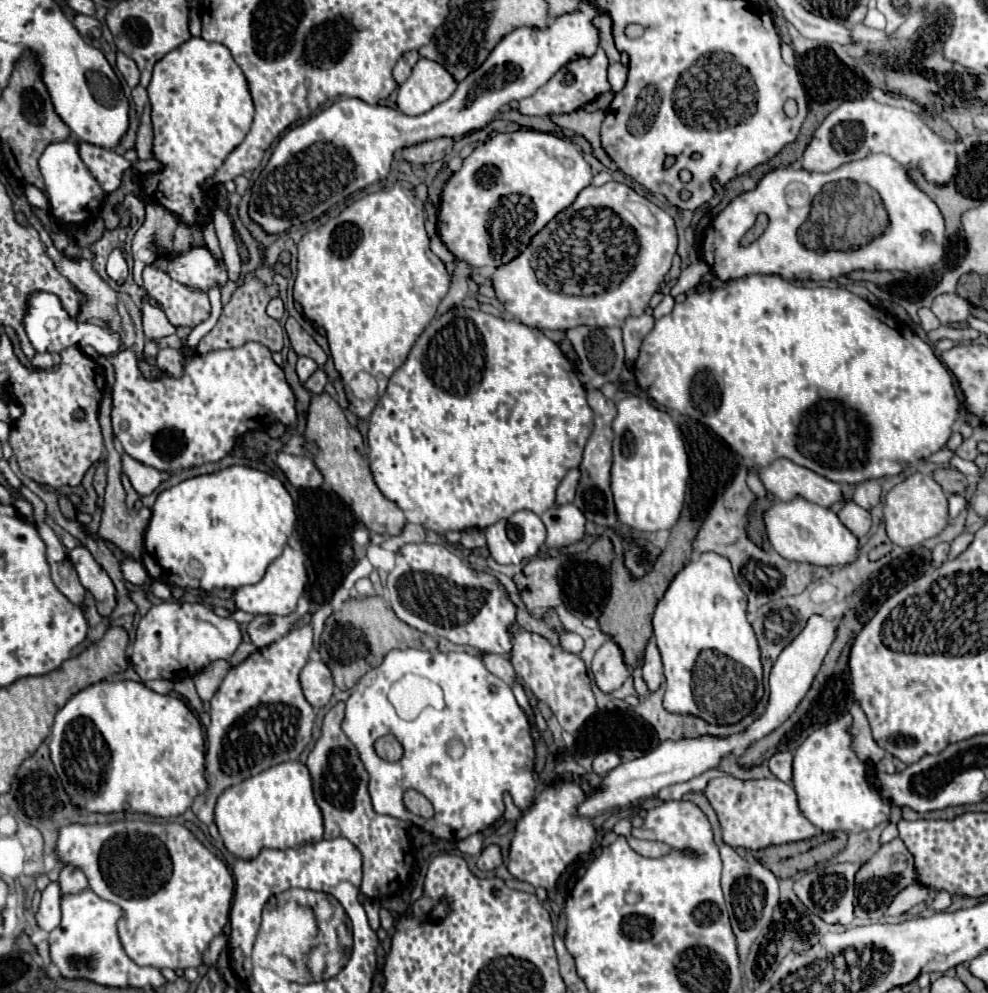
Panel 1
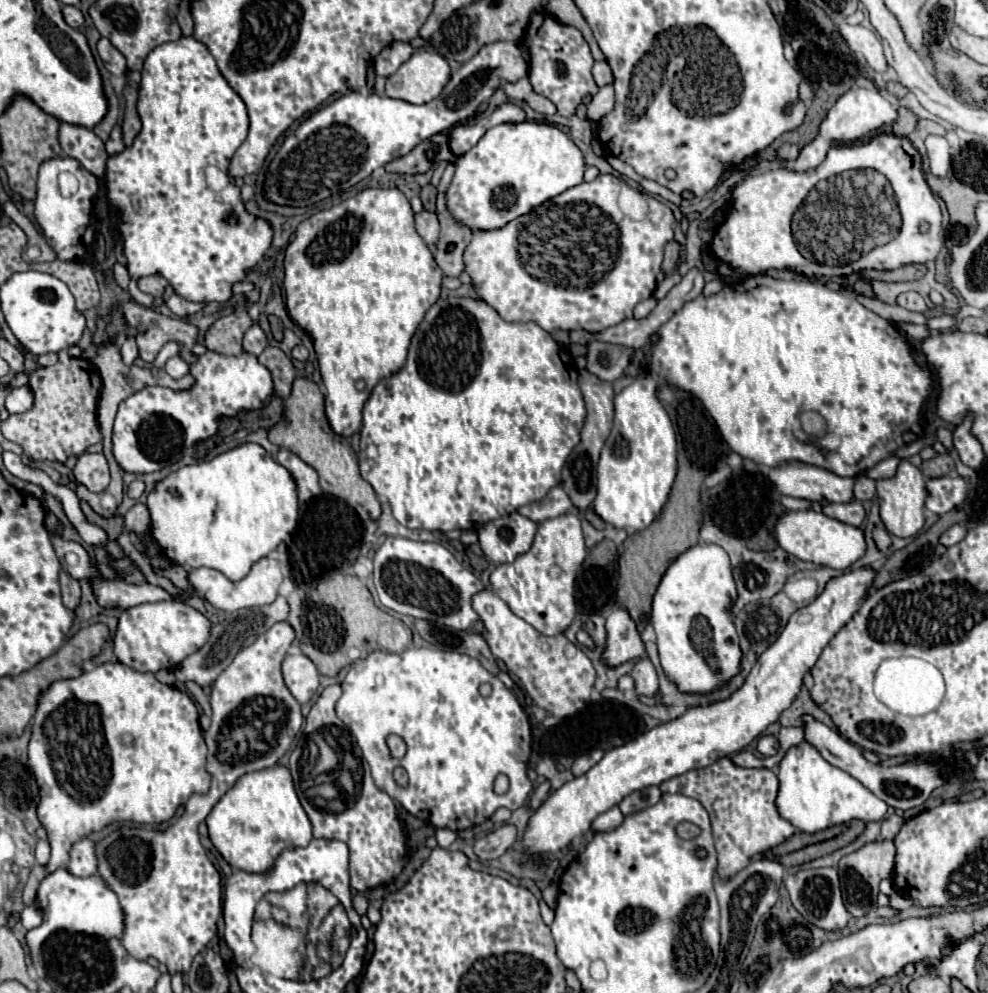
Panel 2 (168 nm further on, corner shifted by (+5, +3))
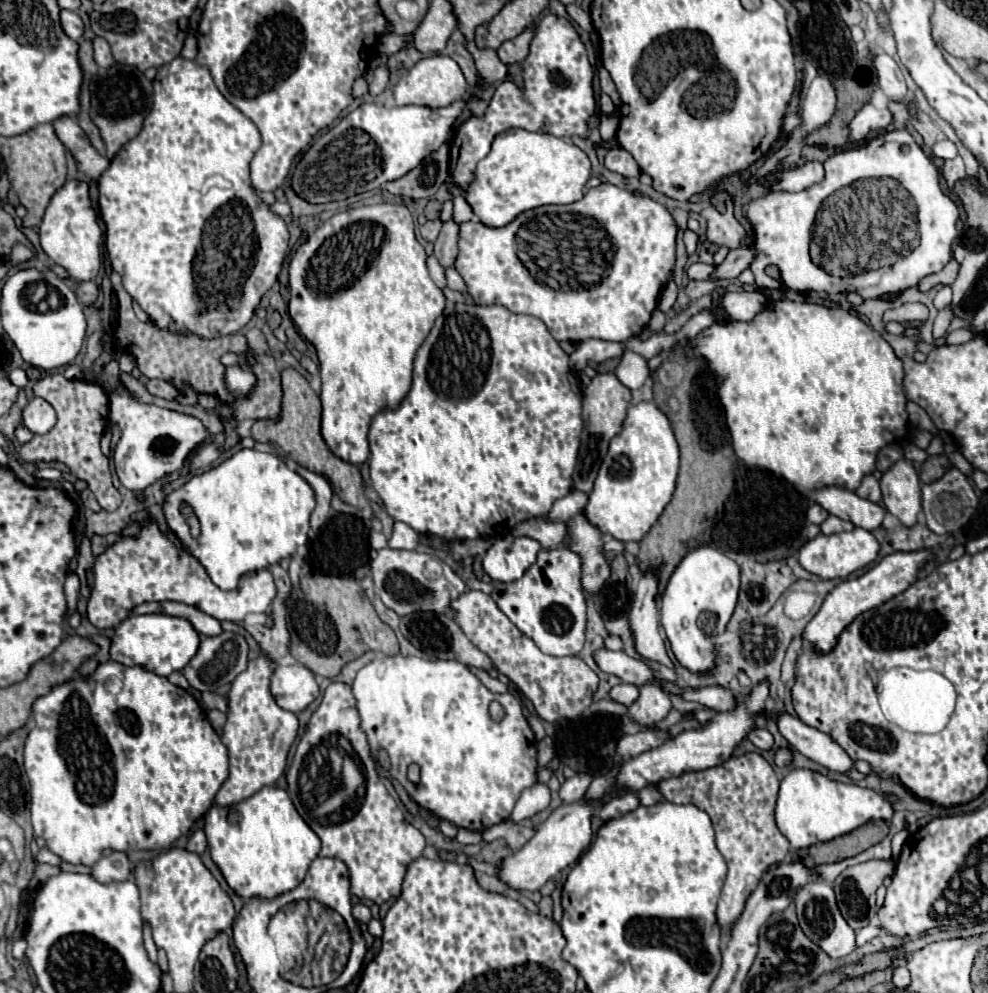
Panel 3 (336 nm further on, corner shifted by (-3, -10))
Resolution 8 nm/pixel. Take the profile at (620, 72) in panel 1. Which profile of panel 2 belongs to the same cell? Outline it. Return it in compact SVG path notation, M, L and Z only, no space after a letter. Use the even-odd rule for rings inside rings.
M594 63L594 67L592 67L592 77L594 77L594 81L596 81L598 87L610 85L612 79L614 79L608 63Z

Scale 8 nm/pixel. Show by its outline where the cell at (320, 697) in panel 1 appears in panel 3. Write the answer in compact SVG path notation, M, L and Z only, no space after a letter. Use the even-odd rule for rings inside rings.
M302 664L276 666L270 688L278 706L296 714L306 710L320 696L316 676Z

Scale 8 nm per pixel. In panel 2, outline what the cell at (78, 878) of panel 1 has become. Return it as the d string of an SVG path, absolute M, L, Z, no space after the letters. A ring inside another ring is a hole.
M84 839L80 843L76 843L70 851L70 861L66 865L66 869L70 869L70 873L78 875L78 877L88 877L88 875L96 875L98 873L98 859L96 859L96 849L94 849L94 841Z

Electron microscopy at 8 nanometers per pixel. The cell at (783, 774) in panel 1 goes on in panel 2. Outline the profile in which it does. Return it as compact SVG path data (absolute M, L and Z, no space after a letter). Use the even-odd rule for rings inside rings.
M762 735L762 737L758 737L758 751L760 751L762 755L766 755L766 757L774 755L774 753L778 751L778 741L776 741L776 737L774 737L774 735Z

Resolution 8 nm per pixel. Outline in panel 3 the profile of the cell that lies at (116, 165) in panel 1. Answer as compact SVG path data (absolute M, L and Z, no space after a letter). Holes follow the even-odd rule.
M62 116L54 122L54 130L60 138L60 142L72 152L76 166L80 172L84 172L88 178L98 180L104 170L110 166L110 160L104 158L88 140L84 130L78 126L76 118Z

